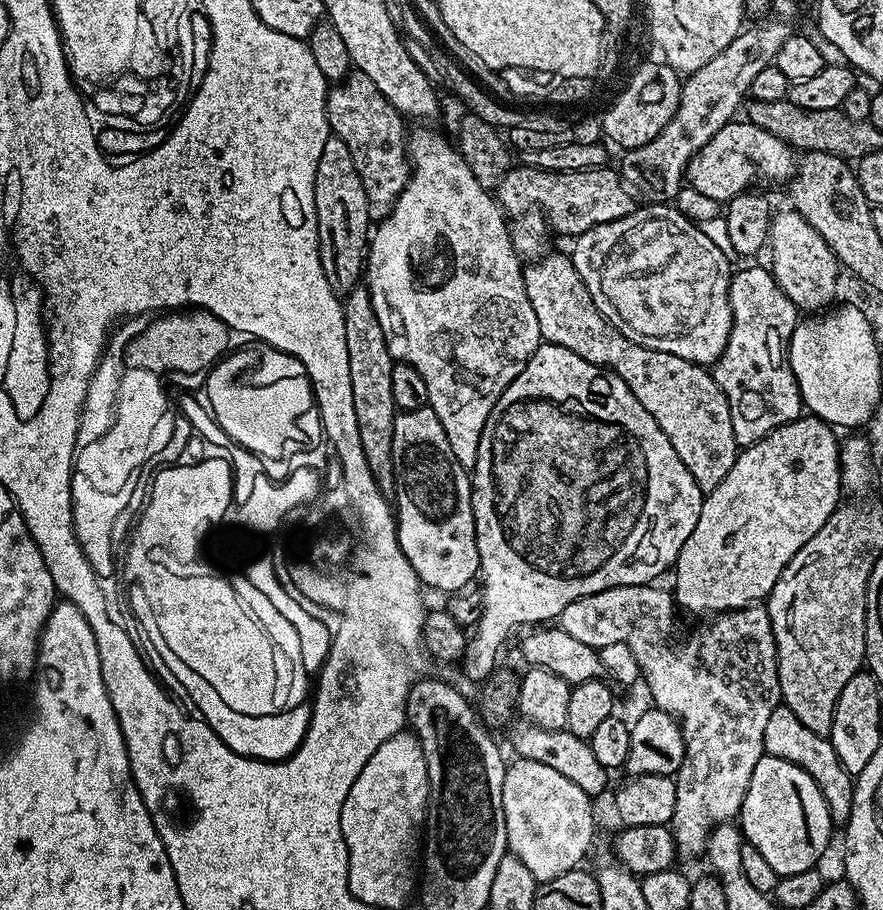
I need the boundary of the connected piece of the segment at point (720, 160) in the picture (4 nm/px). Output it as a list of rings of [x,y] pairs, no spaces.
[[[731,120],[714,134],[694,158],[685,172],[687,183],[708,200],[725,203],[749,189],[753,178],[787,183],[795,174],[796,154],[788,144],[754,126],[747,120]]]

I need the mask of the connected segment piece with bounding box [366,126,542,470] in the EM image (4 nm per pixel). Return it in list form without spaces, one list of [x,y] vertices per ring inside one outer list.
[[[416,126],[407,137],[406,155],[410,161],[411,172],[406,186],[400,191],[400,197],[392,207],[392,213],[386,220],[379,221],[371,233],[366,253],[366,287],[372,299],[374,314],[378,314],[378,326],[382,326],[382,334],[386,338],[386,346],[393,361],[414,366],[414,370],[422,374],[422,378],[426,381],[426,390],[430,390],[428,407],[434,410],[434,414],[438,414],[438,422],[442,422],[442,430],[446,430],[446,438],[450,438],[454,458],[463,468],[470,470],[476,465],[478,442],[482,438],[486,418],[490,418],[490,410],[494,410],[506,386],[514,382],[516,375],[524,369],[526,362],[532,357],[534,350],[540,347],[542,341],[538,330],[538,318],[534,318],[534,306],[530,306],[530,298],[526,298],[524,268],[521,257],[517,255],[512,245],[509,221],[500,211],[500,205],[496,203],[493,193],[482,187],[478,178],[474,178],[470,166],[466,166],[466,162],[460,157],[457,145],[449,137],[448,141],[442,133],[428,127],[432,126]]]

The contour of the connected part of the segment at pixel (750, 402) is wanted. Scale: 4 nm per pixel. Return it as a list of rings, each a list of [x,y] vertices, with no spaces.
[[[767,267],[733,271],[728,297],[732,311],[730,338],[726,342],[726,350],[722,350],[716,363],[711,365],[710,371],[714,382],[718,382],[722,394],[726,394],[726,402],[730,406],[730,426],[734,426],[737,445],[747,446],[756,444],[778,426],[796,420],[802,415],[798,382],[788,361],[788,347],[798,323],[798,310],[794,302],[786,298],[782,286],[778,286],[778,282]]]

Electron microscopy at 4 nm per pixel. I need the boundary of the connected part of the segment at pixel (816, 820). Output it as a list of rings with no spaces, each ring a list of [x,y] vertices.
[[[767,754],[760,759],[758,766],[754,766],[754,774],[750,774],[750,786],[746,790],[746,798],[740,807],[738,827],[743,839],[752,844],[754,850],[758,850],[758,854],[762,854],[766,862],[770,862],[770,866],[774,866],[777,877],[786,874],[802,874],[802,870],[817,867],[821,863],[820,855],[827,850],[828,839],[834,831],[828,807],[818,786],[814,786],[814,778],[810,778],[806,770],[782,758],[774,758]]]

